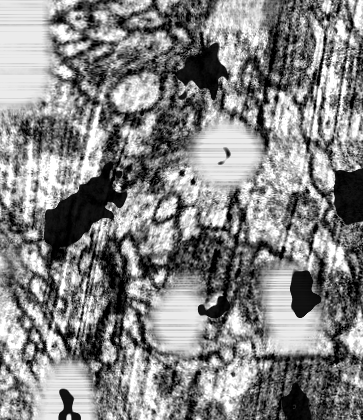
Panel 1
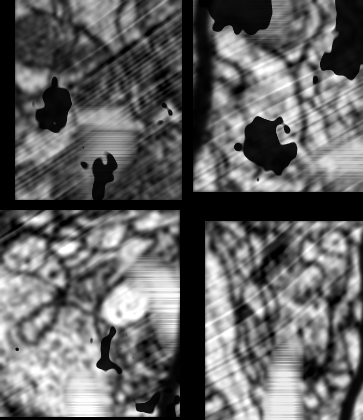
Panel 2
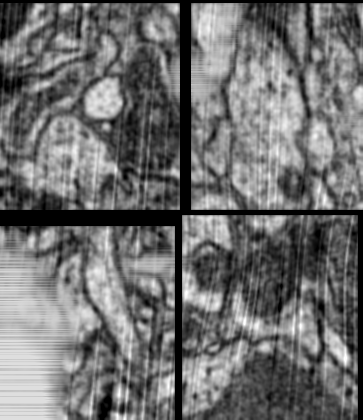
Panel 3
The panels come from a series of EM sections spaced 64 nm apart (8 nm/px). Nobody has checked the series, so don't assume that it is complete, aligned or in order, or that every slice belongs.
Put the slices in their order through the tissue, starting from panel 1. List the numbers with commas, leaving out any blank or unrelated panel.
1, 2, 3

